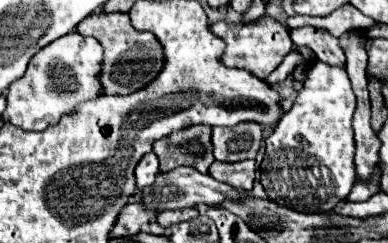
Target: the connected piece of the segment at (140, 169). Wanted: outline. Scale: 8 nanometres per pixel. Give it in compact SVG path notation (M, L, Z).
M155 152L145 154L145 156L139 160L137 168L135 168L135 176L137 176L137 188L145 188L145 186L153 184L153 180L155 180L157 172L159 172L159 160L157 160Z

